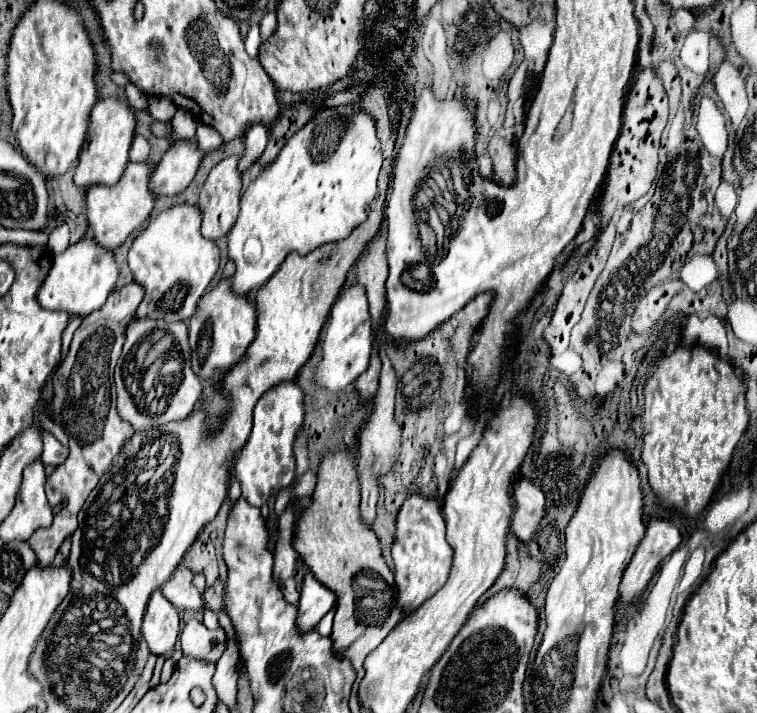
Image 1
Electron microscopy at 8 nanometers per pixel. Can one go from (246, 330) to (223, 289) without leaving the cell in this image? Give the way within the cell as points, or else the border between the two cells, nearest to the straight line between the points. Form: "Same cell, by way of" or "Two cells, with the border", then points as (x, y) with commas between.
Same cell, by way of (232, 322)

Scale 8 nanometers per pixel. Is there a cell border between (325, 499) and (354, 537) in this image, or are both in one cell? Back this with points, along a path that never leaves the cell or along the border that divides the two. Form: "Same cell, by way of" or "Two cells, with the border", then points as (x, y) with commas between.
Same cell, by way of (336, 518)

